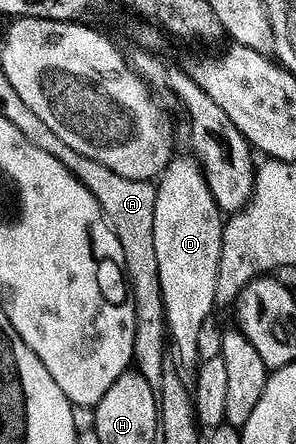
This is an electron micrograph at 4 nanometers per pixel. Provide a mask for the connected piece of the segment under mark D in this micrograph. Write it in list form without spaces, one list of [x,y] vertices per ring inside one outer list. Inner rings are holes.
[[[193,157],[169,160],[169,166],[161,172],[155,186],[155,261],[159,265],[159,290],[165,310],[165,325],[171,347],[177,350],[177,355],[185,363],[196,364],[197,341],[199,328],[214,314],[217,298],[217,270],[221,256],[221,229],[223,212],[213,199],[211,189],[207,185],[201,164]]]

